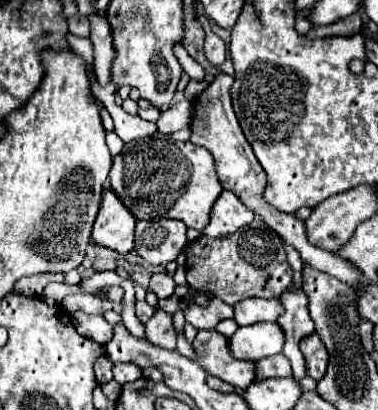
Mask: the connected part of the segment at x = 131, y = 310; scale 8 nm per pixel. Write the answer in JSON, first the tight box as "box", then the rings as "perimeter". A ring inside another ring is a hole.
{"box":[123,297,145,337],"perimeter":[[[135,297],[133,301],[127,299],[127,317],[123,317],[123,325],[135,335],[135,337],[143,337],[145,335],[145,325],[137,319],[135,315]]]}

